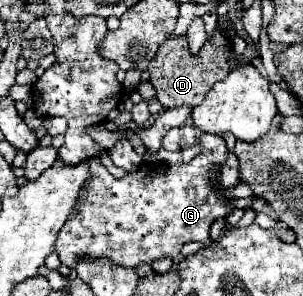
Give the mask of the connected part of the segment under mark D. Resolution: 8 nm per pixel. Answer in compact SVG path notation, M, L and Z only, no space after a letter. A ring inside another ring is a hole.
M219 30L215 32L215 36L211 40L205 42L199 56L189 54L189 46L183 36L167 38L163 42L163 48L159 48L159 56L155 56L155 60L151 60L151 64L147 68L149 82L157 92L157 100L165 108L177 108L177 106L195 108L207 96L207 92L213 88L213 84L227 78L231 58L233 58L231 40L225 34L221 34Z

